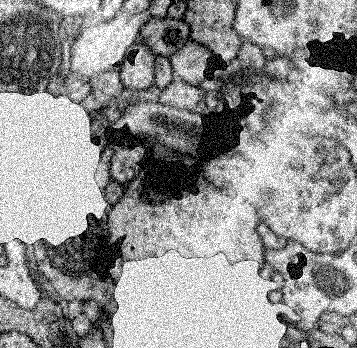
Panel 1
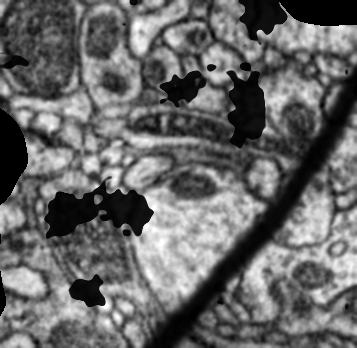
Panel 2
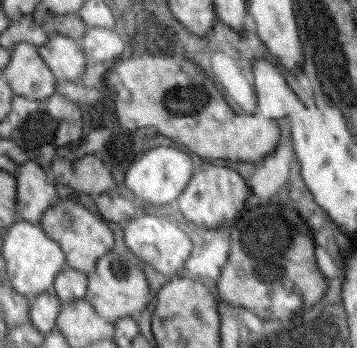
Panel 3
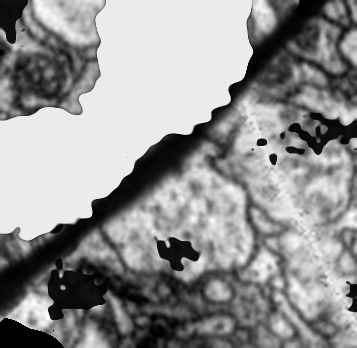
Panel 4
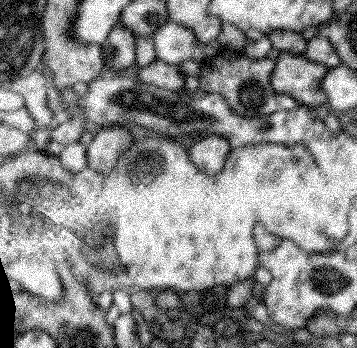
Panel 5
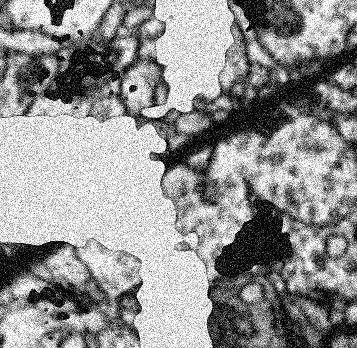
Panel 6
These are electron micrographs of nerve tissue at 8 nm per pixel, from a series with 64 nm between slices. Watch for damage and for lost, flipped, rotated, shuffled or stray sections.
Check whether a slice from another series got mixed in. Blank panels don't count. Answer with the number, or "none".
3

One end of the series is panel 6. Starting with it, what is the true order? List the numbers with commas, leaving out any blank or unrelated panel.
6, 4, 1, 5, 2

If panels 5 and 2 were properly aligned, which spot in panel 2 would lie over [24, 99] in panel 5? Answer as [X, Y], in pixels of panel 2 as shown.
[69, 121]

